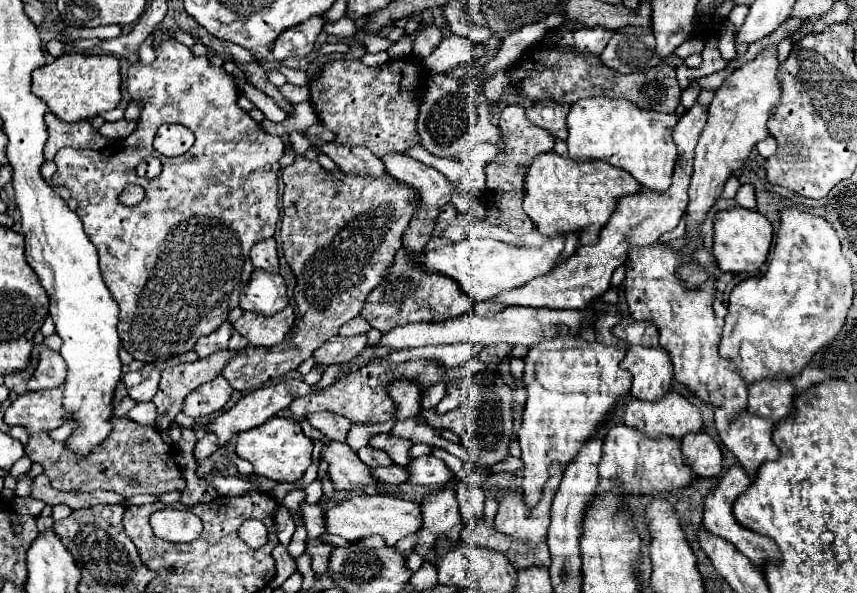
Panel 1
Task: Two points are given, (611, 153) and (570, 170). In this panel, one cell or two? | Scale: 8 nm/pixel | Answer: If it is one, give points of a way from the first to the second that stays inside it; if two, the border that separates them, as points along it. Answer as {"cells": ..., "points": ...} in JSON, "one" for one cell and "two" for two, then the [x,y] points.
{"cells":"two","points":[[569,156],[577,162],[605,161],[614,167],[628,172],[642,185],[642,188]]}

